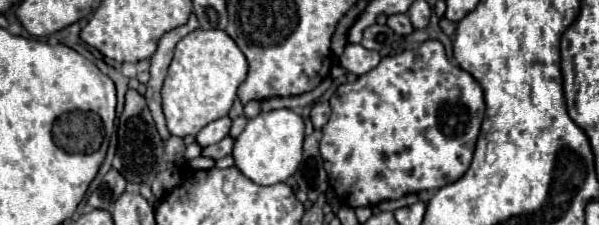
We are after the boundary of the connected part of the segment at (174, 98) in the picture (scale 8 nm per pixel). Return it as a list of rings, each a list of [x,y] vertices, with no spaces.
[[[194,30],[174,50],[174,60],[162,88],[162,108],[170,134],[196,136],[208,122],[228,114],[238,86],[246,80],[248,62],[236,42],[224,30]]]

